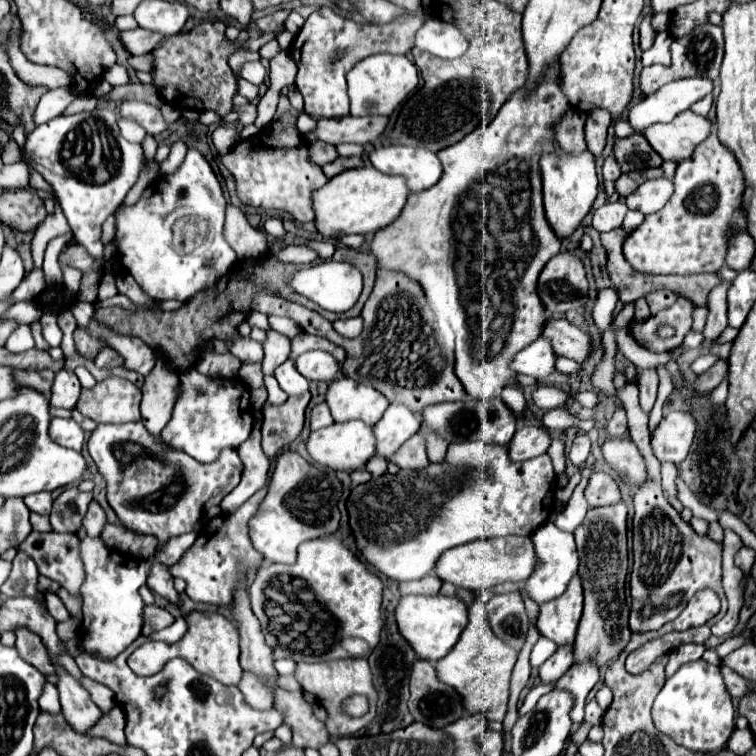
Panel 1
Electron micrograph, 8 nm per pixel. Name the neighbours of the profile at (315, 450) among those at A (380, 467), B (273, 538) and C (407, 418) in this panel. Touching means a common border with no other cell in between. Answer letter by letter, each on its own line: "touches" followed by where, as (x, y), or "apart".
A: touches (369, 459)
B: touches (322, 466)
C: touches (375, 440)

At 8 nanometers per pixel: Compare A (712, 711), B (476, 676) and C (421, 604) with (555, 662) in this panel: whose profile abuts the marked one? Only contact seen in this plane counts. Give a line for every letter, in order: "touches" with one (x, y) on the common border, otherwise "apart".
A: apart
B: apart
C: apart

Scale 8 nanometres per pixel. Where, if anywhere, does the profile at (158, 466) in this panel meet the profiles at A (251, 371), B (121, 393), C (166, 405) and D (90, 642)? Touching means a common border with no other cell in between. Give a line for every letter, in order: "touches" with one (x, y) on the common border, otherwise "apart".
A: apart
B: touches (119, 423)
C: touches (148, 430)
D: touches (174, 536)

